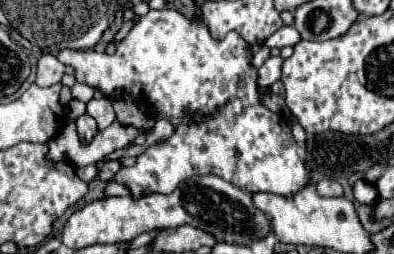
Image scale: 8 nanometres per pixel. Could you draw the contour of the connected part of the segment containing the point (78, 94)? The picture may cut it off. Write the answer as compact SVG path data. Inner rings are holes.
M75 83L75 87L71 91L73 91L73 99L79 99L83 103L87 103L89 99L93 99L93 93L95 93L93 87L83 85L83 83Z

